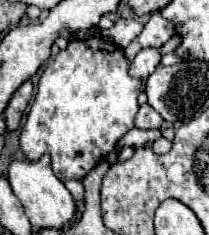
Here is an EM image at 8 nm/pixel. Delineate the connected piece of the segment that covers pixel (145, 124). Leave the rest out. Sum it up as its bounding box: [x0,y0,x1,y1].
[135,104,163,130]

